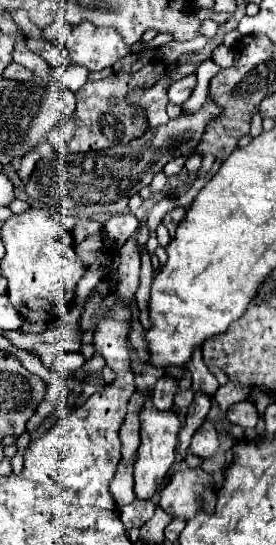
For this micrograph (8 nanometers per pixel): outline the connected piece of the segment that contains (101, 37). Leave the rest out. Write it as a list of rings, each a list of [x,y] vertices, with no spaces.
[[[86,20],[72,28],[66,50],[72,64],[84,66],[90,72],[110,68],[130,52],[114,28],[96,28]]]

